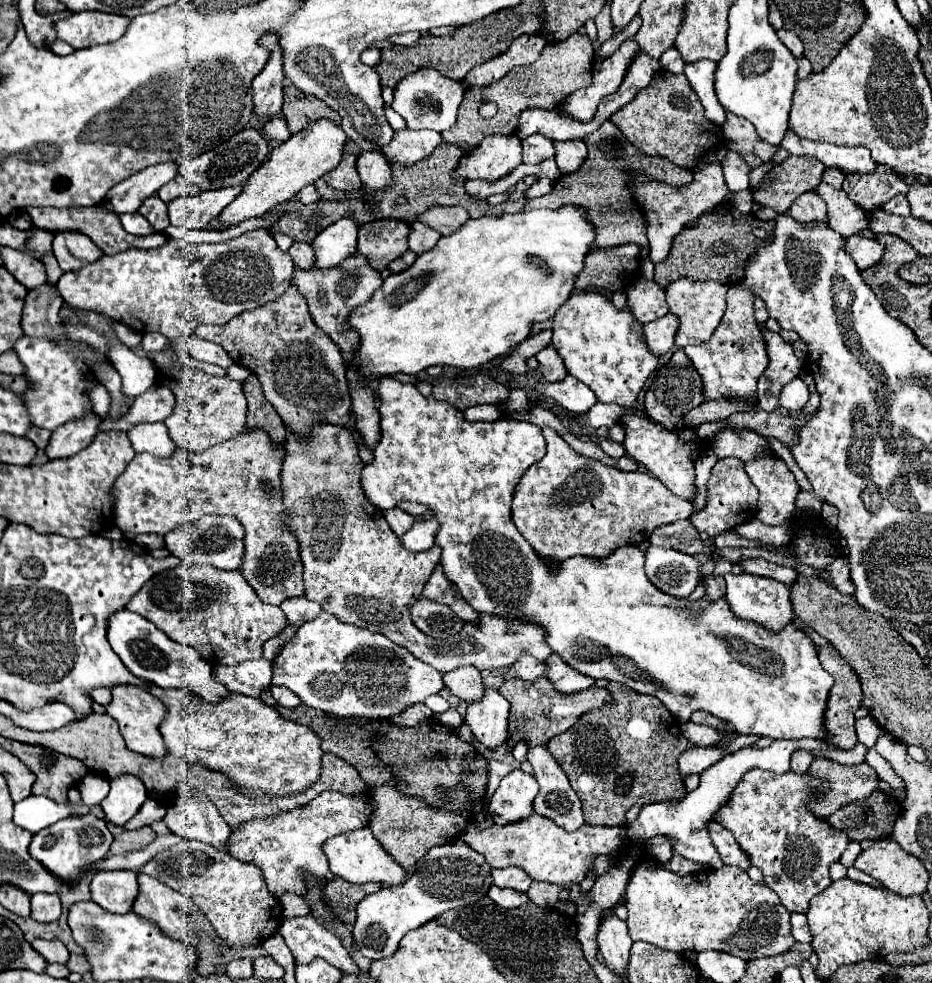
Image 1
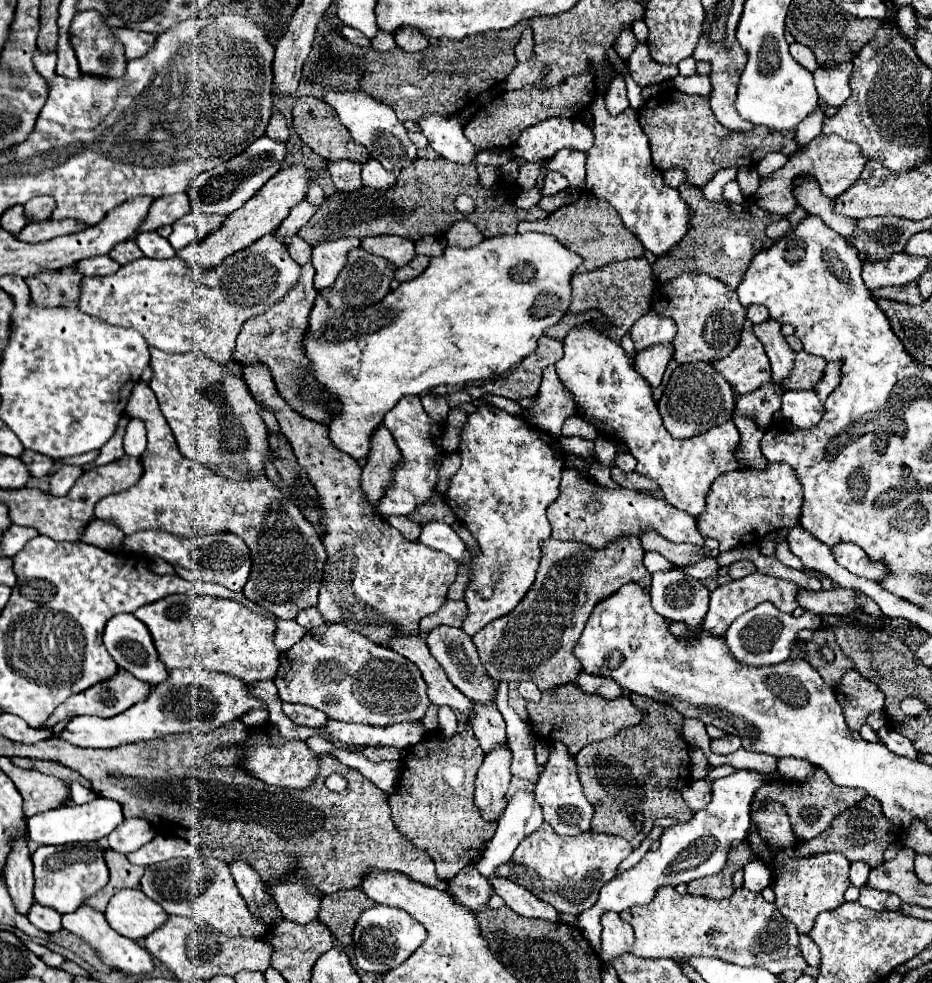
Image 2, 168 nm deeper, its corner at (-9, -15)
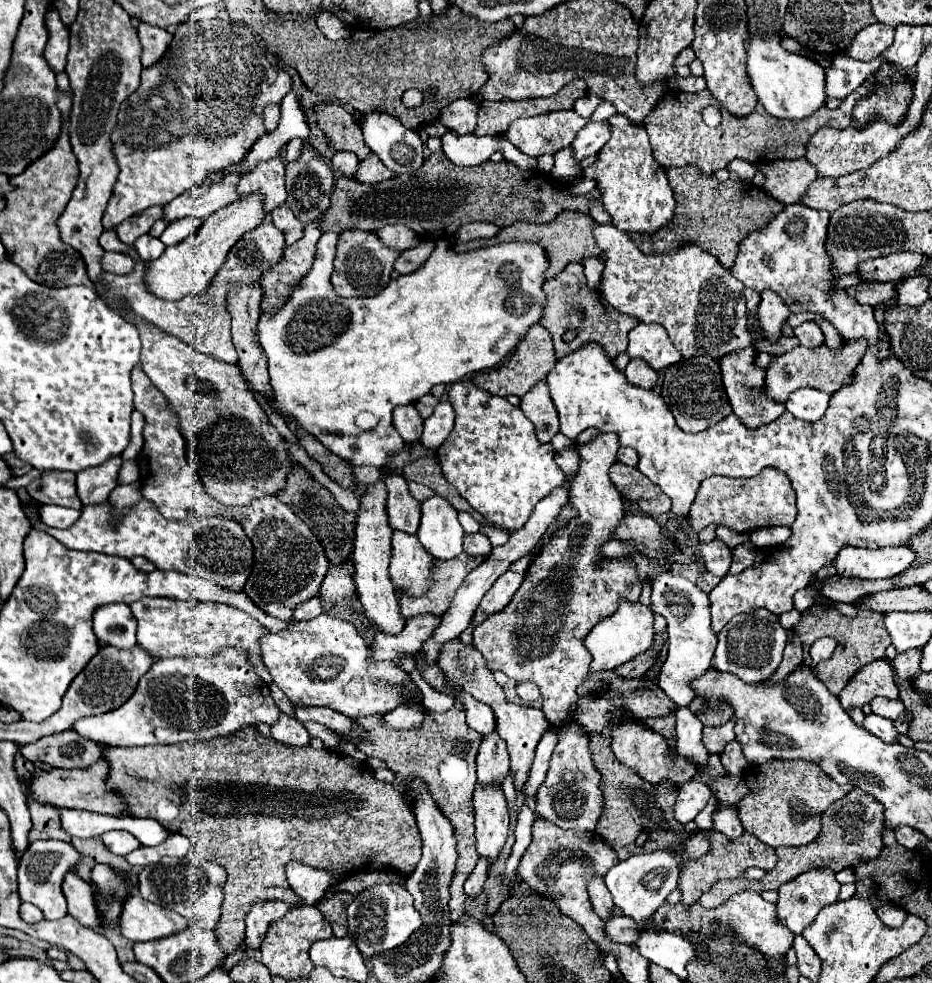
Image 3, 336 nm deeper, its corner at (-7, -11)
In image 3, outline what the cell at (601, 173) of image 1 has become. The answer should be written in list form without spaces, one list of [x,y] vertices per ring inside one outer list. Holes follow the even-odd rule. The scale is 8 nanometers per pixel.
[[[566,210],[566,212],[560,212],[558,218],[554,218],[552,222],[548,224],[532,224],[532,222],[514,222],[512,226],[508,228],[502,228],[502,232],[498,232],[498,236],[494,238],[488,238],[488,240],[472,240],[472,242],[466,242],[466,244],[454,244],[452,248],[456,252],[468,252],[468,250],[476,250],[476,248],[484,248],[484,246],[492,246],[492,244],[498,244],[498,242],[512,242],[512,240],[532,240],[532,242],[538,242],[542,244],[546,250],[548,250],[548,258],[550,258],[550,268],[546,270],[546,280],[558,276],[562,272],[562,268],[566,268],[566,264],[572,264],[572,262],[580,262],[584,260],[586,256],[594,256],[594,258],[600,258],[602,256],[602,250],[598,250],[598,244],[592,236],[592,230],[596,228],[596,222],[590,214],[586,212],[574,212],[574,210]]]

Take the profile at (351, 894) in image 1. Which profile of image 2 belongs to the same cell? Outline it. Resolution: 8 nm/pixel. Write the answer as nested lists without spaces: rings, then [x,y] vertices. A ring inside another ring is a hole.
[[[360,888],[334,892],[320,902],[318,920],[330,928],[330,932],[342,946],[350,946],[352,930],[360,912],[370,908],[372,902],[374,900],[368,898]]]

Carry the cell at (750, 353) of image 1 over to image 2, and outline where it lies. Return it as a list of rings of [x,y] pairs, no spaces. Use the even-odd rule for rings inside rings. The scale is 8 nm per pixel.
[[[750,320],[744,324],[738,348],[724,360],[714,362],[714,368],[732,384],[736,396],[748,394],[772,378],[768,356],[752,332]]]

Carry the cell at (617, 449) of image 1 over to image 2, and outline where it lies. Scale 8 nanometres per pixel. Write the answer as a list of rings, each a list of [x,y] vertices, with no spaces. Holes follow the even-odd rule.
[[[618,452],[614,466],[622,468],[624,472],[632,472],[632,470],[636,468],[636,460],[634,460],[634,458],[632,458],[628,452]]]

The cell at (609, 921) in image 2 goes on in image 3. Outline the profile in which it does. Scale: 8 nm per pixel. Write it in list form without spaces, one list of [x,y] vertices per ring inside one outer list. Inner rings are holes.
[[[592,878],[588,882],[588,894],[590,894],[590,902],[594,906],[594,912],[602,918],[602,920],[608,920],[612,916],[612,896],[604,884],[602,878]]]

